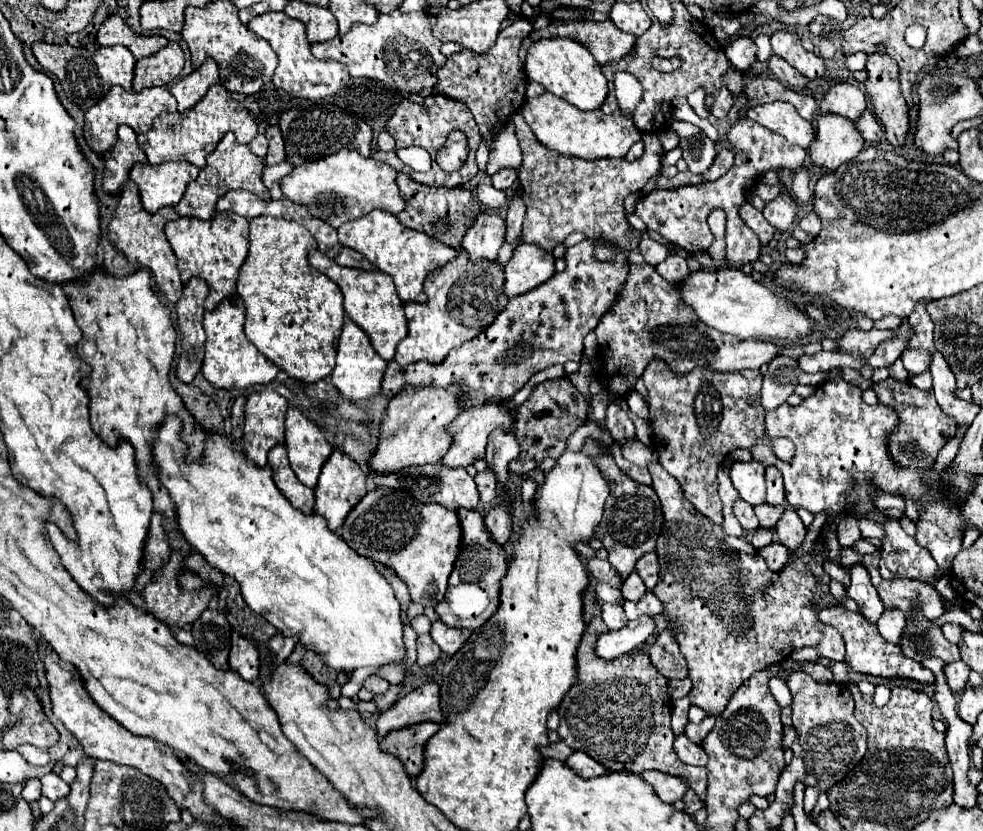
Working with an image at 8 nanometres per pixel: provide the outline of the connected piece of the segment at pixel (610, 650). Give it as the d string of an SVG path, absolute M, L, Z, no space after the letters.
M640 616L638 620L628 622L618 632L604 632L596 640L594 652L596 652L596 656L600 656L604 660L614 660L614 658L630 652L632 648L644 644L652 632L654 632L654 620L648 616Z

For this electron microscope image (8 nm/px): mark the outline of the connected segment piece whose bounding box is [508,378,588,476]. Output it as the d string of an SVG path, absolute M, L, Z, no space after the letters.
M568 378L542 382L534 388L530 398L516 410L516 440L520 444L520 456L508 464L512 474L532 472L544 458L560 458L566 448L566 440L578 426L586 422L588 404L584 396L570 384Z

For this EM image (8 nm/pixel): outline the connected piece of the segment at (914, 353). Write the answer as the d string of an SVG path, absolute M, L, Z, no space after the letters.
M904 348L902 354L902 364L910 374L922 374L930 370L932 364L932 352L922 350L922 348Z

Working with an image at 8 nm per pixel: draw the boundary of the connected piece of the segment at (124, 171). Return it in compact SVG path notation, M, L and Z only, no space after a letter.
M130 126L118 128L118 142L110 150L104 170L104 192L118 194L128 180L128 174L136 162L146 162L146 154L136 142L136 132Z

